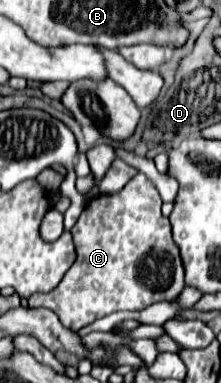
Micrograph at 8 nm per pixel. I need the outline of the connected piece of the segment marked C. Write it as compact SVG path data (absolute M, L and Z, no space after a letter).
M135 175L119 193L99 195L87 201L79 221L73 225L71 235L75 243L77 259L69 267L61 285L51 293L33 293L29 297L29 307L47 307L57 313L61 323L73 331L91 325L93 321L115 313L115 311L139 311L157 301L175 299L185 283L183 283L183 265L179 257L179 247L171 237L169 219L161 215L161 197L155 185L143 175Z

